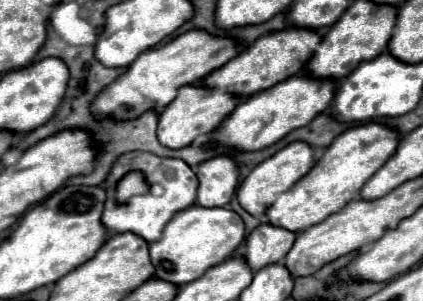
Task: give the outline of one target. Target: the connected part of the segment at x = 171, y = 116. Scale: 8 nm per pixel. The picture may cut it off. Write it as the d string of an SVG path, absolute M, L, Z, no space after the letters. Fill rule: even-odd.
M199 84L183 86L177 92L175 100L159 114L157 140L167 148L185 148L197 136L203 136L203 134L209 134L211 130L215 130L215 126L219 126L219 122L227 114L231 114L231 110L235 108L235 102L239 102L239 98L235 98L233 94L227 94L225 90L201 88Z

